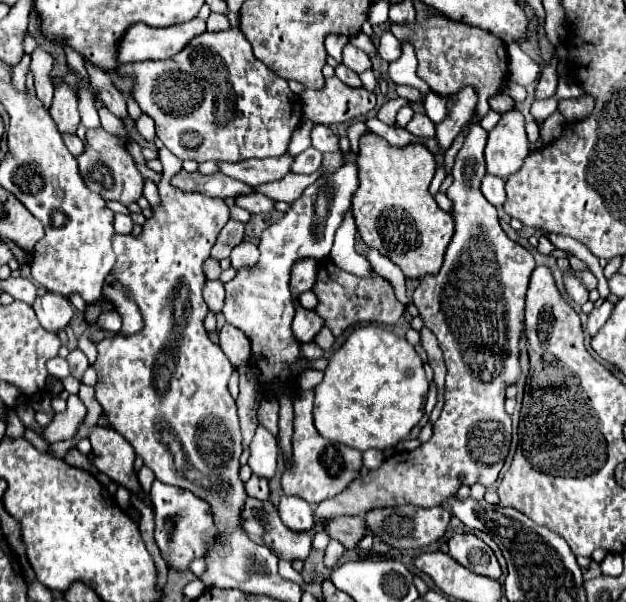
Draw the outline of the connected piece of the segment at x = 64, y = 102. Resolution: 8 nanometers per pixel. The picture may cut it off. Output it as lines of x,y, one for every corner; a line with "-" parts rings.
66,82
54,84
54,100
50,106
50,116
54,118
60,132
74,134
80,124
78,114
78,94
76,90

